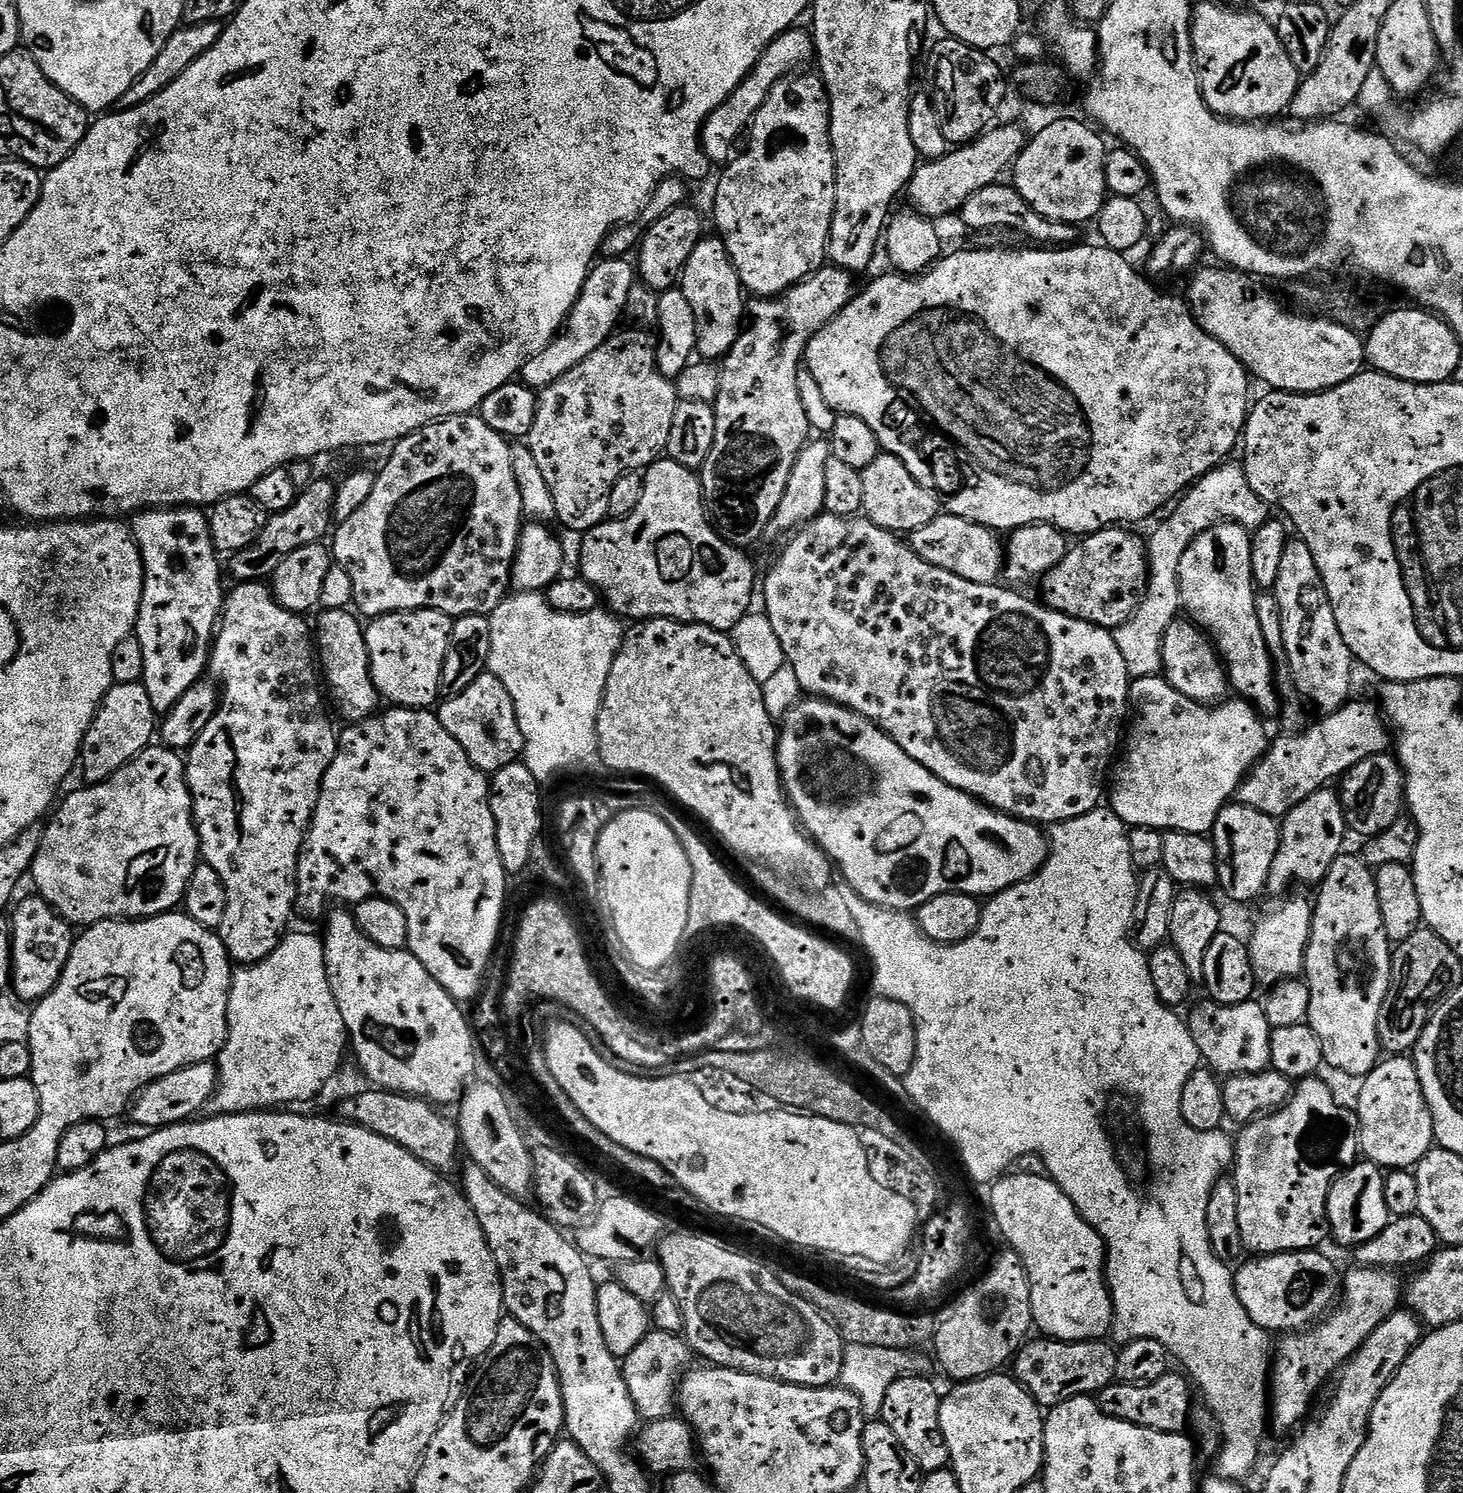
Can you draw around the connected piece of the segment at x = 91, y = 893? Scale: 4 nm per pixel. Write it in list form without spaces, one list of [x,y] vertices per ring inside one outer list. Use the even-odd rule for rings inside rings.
[[[149,746],[137,754],[126,766],[122,766],[122,770],[115,772],[103,784],[80,786],[77,792],[66,796],[59,801],[58,807],[55,809],[56,817],[54,817],[54,812],[51,819],[47,821],[44,837],[32,863],[30,873],[30,880],[36,883],[35,891],[60,917],[73,926],[97,924],[103,920],[139,920],[150,916],[160,916],[163,912],[171,912],[183,901],[186,886],[190,882],[197,864],[201,863],[202,857],[200,839],[196,833],[196,822],[192,819],[192,795],[188,789],[186,764],[179,751],[163,746]]]

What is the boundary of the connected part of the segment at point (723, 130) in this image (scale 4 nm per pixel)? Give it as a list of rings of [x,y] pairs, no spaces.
[[[800,26],[789,28],[774,42],[770,42],[770,46],[762,54],[762,58],[758,58],[748,77],[736,87],[734,94],[730,94],[730,98],[726,98],[726,102],[722,102],[722,106],[718,106],[718,110],[714,110],[714,114],[710,114],[710,118],[704,123],[702,133],[704,153],[711,158],[713,165],[724,166],[729,163],[736,139],[739,138],[740,132],[749,131],[752,119],[758,114],[762,102],[766,102],[773,86],[785,76],[799,73],[803,69],[800,68],[803,64],[811,65],[813,60],[812,37],[805,29],[803,32]]]

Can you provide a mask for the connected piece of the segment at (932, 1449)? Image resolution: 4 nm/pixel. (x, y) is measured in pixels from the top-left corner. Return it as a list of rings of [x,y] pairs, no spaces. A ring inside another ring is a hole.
[[[923,1375],[903,1376],[893,1382],[886,1390],[886,1402],[882,1402],[882,1410],[879,1419],[883,1420],[886,1426],[890,1426],[890,1430],[894,1430],[894,1434],[898,1438],[898,1442],[902,1442],[902,1447],[906,1450],[906,1454],[910,1454],[910,1458],[914,1458],[914,1462],[918,1462],[921,1473],[942,1472],[949,1467],[950,1450],[946,1446],[946,1438],[942,1434],[942,1426],[940,1425],[940,1401],[941,1393],[936,1393],[936,1388],[928,1380],[923,1380]]]

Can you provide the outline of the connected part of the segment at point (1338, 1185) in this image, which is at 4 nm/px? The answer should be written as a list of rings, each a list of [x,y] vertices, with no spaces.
[[[1357,1162],[1336,1177],[1328,1195],[1328,1226],[1333,1241],[1336,1239],[1338,1243],[1349,1246],[1365,1244],[1386,1230],[1390,1217],[1384,1177],[1382,1169],[1371,1162]]]

